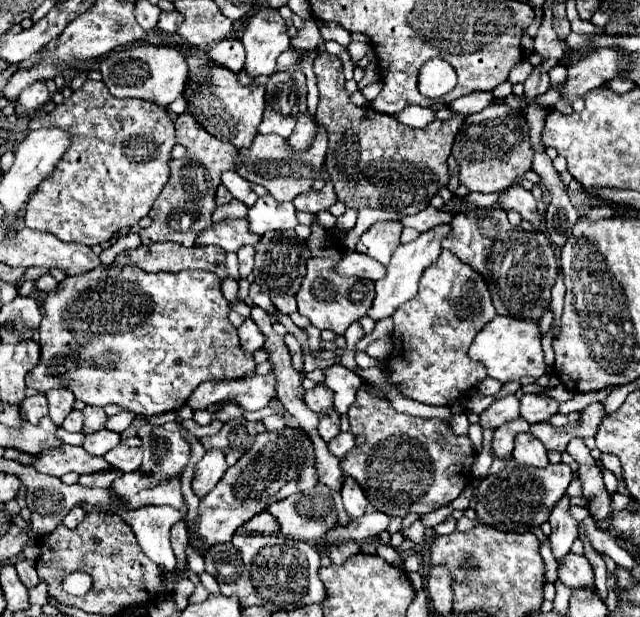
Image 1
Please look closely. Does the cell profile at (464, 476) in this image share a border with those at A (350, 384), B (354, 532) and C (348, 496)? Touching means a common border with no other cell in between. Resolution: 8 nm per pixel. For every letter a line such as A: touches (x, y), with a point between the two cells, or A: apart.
A: touches (355, 397)
B: touches (384, 513)
C: touches (359, 486)

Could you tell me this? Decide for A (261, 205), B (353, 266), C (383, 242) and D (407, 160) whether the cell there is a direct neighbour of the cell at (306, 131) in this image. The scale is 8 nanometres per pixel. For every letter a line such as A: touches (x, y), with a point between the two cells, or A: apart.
A: apart
B: apart
C: apart
D: touches (316, 121)

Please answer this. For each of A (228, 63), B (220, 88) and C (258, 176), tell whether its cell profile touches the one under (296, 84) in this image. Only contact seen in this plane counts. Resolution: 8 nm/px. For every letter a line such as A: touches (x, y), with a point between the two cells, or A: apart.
A: apart
B: touches (264, 109)
C: touches (273, 134)

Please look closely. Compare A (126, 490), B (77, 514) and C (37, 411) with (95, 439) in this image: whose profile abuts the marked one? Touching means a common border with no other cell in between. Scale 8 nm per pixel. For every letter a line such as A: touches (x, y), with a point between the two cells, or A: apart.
A: apart
B: apart
C: apart

